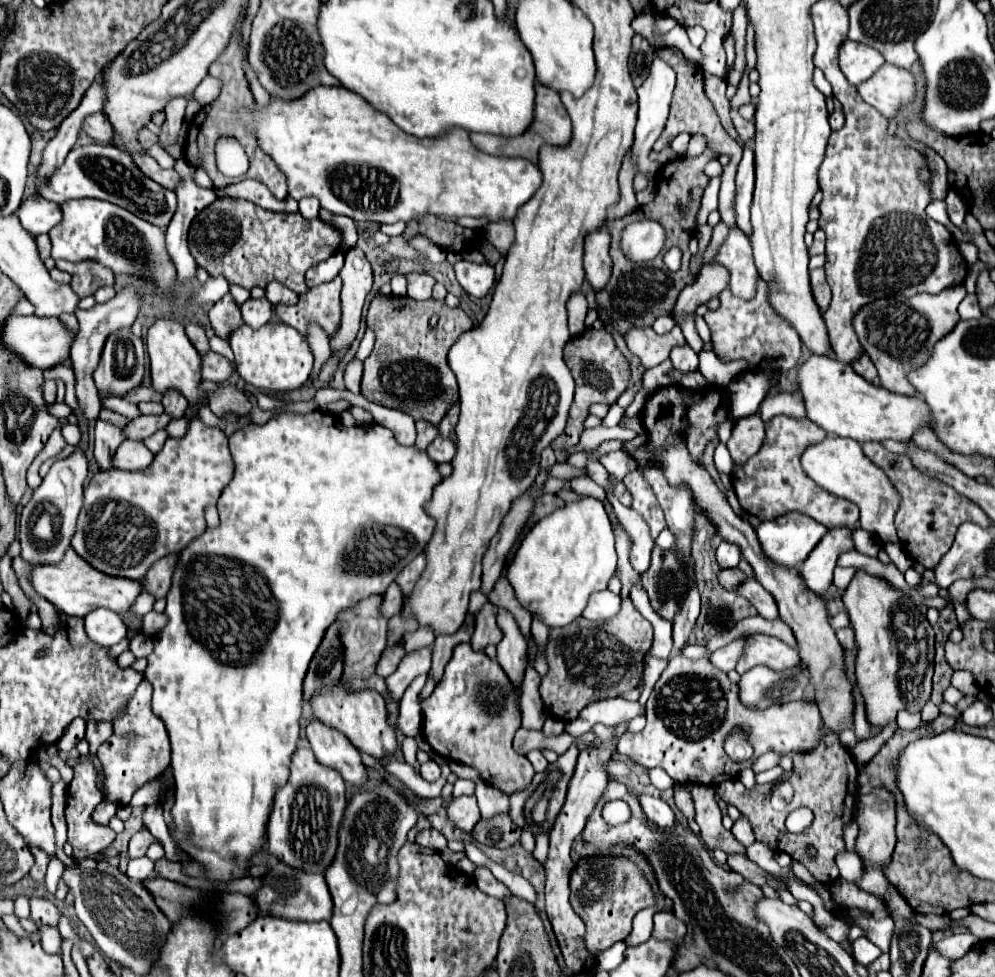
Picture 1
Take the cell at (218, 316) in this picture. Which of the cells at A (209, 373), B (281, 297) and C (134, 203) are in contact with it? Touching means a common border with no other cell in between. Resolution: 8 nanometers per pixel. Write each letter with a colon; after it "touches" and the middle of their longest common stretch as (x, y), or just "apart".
A: apart
B: apart
C: apart

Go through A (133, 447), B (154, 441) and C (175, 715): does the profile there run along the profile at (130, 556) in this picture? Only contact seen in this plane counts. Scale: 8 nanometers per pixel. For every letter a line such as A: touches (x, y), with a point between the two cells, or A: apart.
A: touches (135, 470)
B: touches (162, 446)
C: touches (233, 470)

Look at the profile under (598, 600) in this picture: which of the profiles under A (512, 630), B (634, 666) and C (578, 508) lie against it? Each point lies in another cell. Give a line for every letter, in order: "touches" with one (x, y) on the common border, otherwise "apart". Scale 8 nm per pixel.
A: apart
B: touches (605, 620)
C: touches (589, 598)

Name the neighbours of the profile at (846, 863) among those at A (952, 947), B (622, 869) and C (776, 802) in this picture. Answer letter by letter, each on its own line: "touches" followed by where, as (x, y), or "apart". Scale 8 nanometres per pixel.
A: apart
B: apart
C: touches (836, 863)

